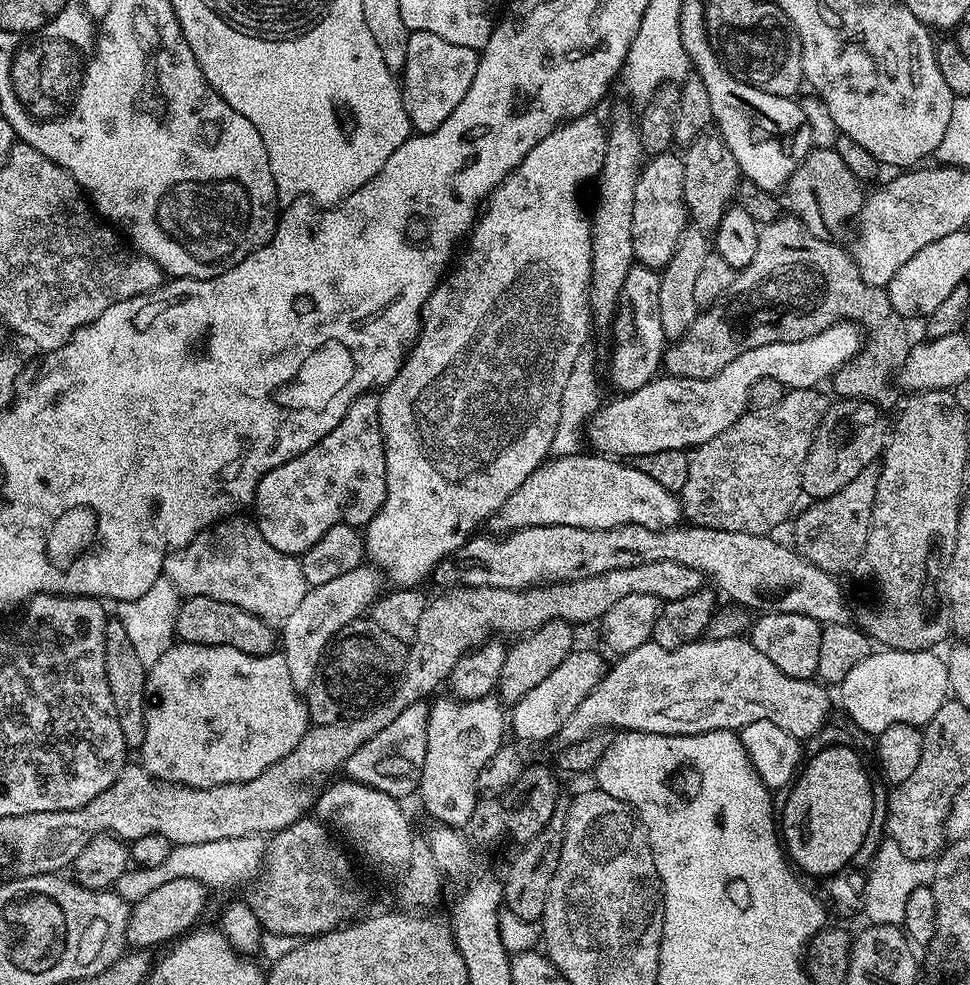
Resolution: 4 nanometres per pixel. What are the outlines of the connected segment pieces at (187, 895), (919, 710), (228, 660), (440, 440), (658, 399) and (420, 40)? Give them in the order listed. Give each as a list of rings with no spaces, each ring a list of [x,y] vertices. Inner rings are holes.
[[[170,878],[170,882],[157,886],[151,894],[146,894],[146,898],[131,905],[126,930],[128,944],[136,950],[148,950],[153,947],[151,944],[167,945],[195,929],[196,919],[208,904],[208,895],[209,889],[194,878]]]
[[[876,650],[868,656],[838,685],[840,700],[848,711],[848,716],[864,732],[879,734],[895,724],[915,724],[923,726],[938,714],[945,700],[949,699],[948,665],[943,659],[936,657],[935,651],[927,652],[893,652],[891,650]]]
[[[173,643],[172,647],[166,650],[166,654],[162,654],[162,658],[158,658],[158,662],[147,669],[144,681],[146,738],[138,749],[138,756],[146,771],[155,779],[169,780],[172,784],[184,784],[188,788],[213,788],[219,784],[243,784],[246,780],[253,780],[256,776],[256,764],[260,764],[256,756],[264,756],[264,752],[268,752],[268,736],[272,736],[272,708],[276,708],[276,704],[268,700],[268,696],[272,696],[272,688],[252,688],[252,684],[248,684],[248,676],[272,676],[272,664],[284,663],[286,658],[276,650],[266,656],[251,656],[242,650],[234,650],[234,646]],[[228,676],[240,676],[240,684],[236,684],[236,680],[228,680]],[[248,736],[256,736],[256,748],[244,748],[244,740],[248,740]]]
[[[596,114],[575,116],[572,120],[565,120],[550,134],[546,134],[546,138],[542,138],[542,142],[538,142],[538,146],[530,150],[527,163],[532,164],[536,172],[549,172],[549,176],[536,177],[524,172],[525,170],[517,170],[508,175],[497,188],[492,189],[491,196],[483,205],[467,237],[468,249],[465,250],[464,257],[462,252],[446,278],[441,279],[439,286],[424,303],[424,315],[420,317],[420,332],[416,335],[416,342],[409,348],[408,355],[404,357],[404,365],[398,370],[396,377],[389,384],[385,384],[379,393],[380,429],[386,458],[386,496],[378,514],[374,514],[374,518],[363,529],[362,535],[365,553],[370,557],[371,563],[386,576],[400,576],[404,568],[408,572],[424,572],[428,564],[432,568],[438,567],[447,556],[449,559],[470,539],[483,520],[491,521],[499,513],[500,507],[508,501],[510,494],[549,459],[554,433],[558,431],[562,390],[578,354],[589,343],[588,331],[593,331],[594,328],[592,308],[588,304],[588,287],[592,273],[592,221],[589,209],[584,209],[584,200],[580,195],[588,183],[591,185],[599,177],[607,141],[605,125],[602,120],[600,124]]]
[[[838,320],[826,330],[822,330],[818,334],[814,334],[810,338],[802,338],[798,342],[770,342],[770,346],[754,346],[754,350],[746,350],[742,354],[738,354],[738,358],[734,358],[734,362],[730,362],[721,372],[716,372],[712,376],[708,376],[704,380],[695,380],[686,376],[669,376],[667,374],[657,375],[655,380],[651,380],[646,386],[642,386],[633,392],[625,392],[617,395],[617,400],[612,400],[597,408],[593,413],[591,420],[586,425],[586,440],[593,444],[597,453],[613,458],[635,458],[642,454],[658,454],[658,450],[678,450],[679,452],[697,448],[702,442],[710,442],[710,438],[714,438],[718,434],[722,434],[722,430],[726,430],[730,426],[734,426],[734,422],[738,422],[738,418],[746,410],[748,404],[748,395],[750,394],[750,386],[754,386],[754,382],[758,382],[762,378],[775,378],[778,382],[782,382],[789,389],[793,388],[814,388],[823,385],[831,376],[838,371],[844,364],[849,364],[855,356],[858,355],[860,349],[864,347],[865,333],[862,331],[859,323],[850,320]]]
[[[409,32],[406,42],[406,62],[402,69],[402,99],[404,109],[417,133],[433,132],[454,114],[458,102],[466,98],[480,61],[477,49],[454,46],[438,34]]]

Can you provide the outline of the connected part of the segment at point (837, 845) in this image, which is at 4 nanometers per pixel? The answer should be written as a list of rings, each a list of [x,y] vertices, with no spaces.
[[[840,744],[814,753],[809,760],[807,757],[786,795],[788,797],[784,800],[784,816],[782,812],[782,843],[791,863],[801,873],[809,872],[812,876],[831,878],[843,873],[847,869],[844,867],[852,864],[854,854],[858,854],[858,846],[862,846],[866,830],[870,830],[870,818],[874,810],[872,780],[864,769],[859,754],[852,748],[843,748]]]

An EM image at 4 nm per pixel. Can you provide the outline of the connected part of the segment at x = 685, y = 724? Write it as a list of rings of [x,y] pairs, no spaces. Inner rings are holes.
[[[737,634],[733,636],[728,636],[728,637],[722,637],[720,639],[717,638],[701,638],[691,644],[684,644],[680,648],[675,648],[674,650],[666,650],[662,646],[658,646],[657,643],[654,643],[652,641],[648,641],[646,643],[643,643],[642,646],[638,646],[637,649],[628,651],[626,653],[623,653],[620,657],[616,658],[616,662],[614,666],[612,665],[605,671],[605,675],[603,679],[600,680],[598,686],[594,688],[578,704],[578,706],[575,708],[574,713],[570,714],[569,718],[566,718],[566,722],[563,723],[563,726],[561,726],[557,732],[556,735],[556,740],[557,742],[559,741],[559,745],[565,746],[565,745],[570,745],[572,743],[576,743],[582,739],[584,739],[586,736],[589,736],[592,733],[595,733],[599,728],[606,728],[602,726],[612,726],[616,729],[614,730],[621,730],[621,731],[633,731],[633,732],[644,732],[644,733],[654,733],[654,734],[662,734],[663,736],[693,736],[694,734],[698,734],[699,732],[723,732],[725,730],[739,730],[741,728],[745,728],[750,722],[758,722],[759,720],[769,720],[770,722],[774,722],[774,726],[782,726],[782,730],[786,730],[786,734],[790,734],[793,736],[795,740],[799,740],[801,742],[807,742],[808,739],[811,738],[812,735],[815,734],[816,731],[819,730],[820,727],[823,726],[824,723],[827,722],[828,720],[828,692],[829,689],[825,687],[823,683],[817,682],[815,679],[811,680],[803,680],[802,678],[790,678],[786,674],[782,674],[782,670],[778,670],[778,666],[774,666],[774,662],[770,662],[770,658],[766,658],[766,654],[758,654],[758,650],[756,647],[752,645],[751,639],[745,638],[743,640],[743,635]]]

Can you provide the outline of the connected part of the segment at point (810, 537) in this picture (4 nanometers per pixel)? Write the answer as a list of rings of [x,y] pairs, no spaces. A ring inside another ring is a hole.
[[[879,467],[862,470],[858,478],[846,482],[842,490],[824,500],[809,503],[809,508],[796,520],[795,551],[814,566],[833,574],[847,573],[858,562],[862,550],[866,550],[866,538],[872,525],[872,507]]]

